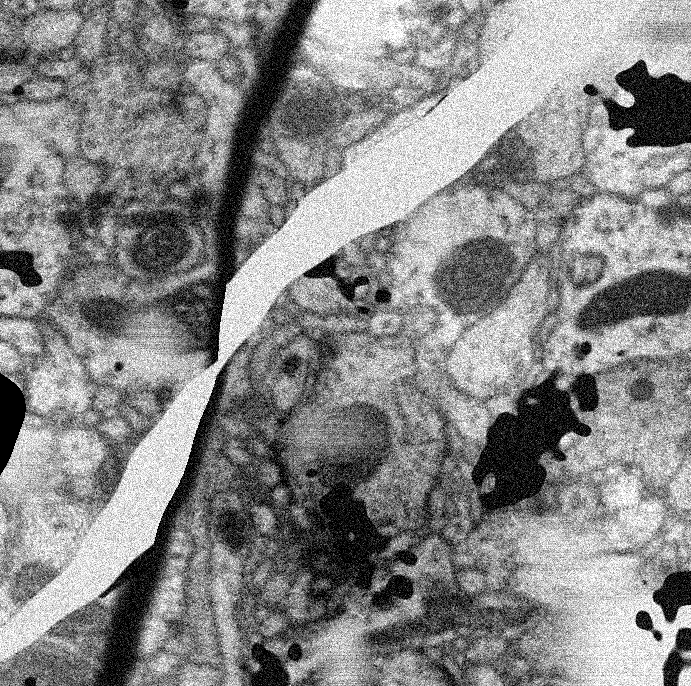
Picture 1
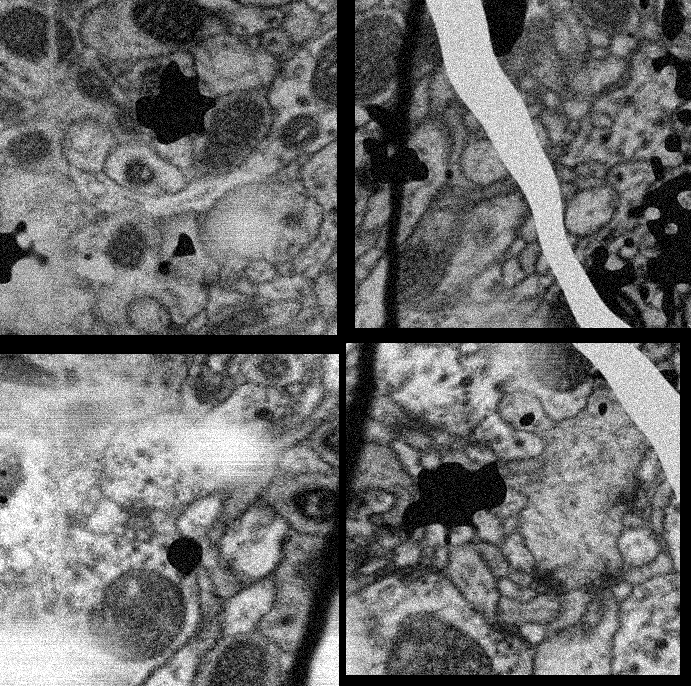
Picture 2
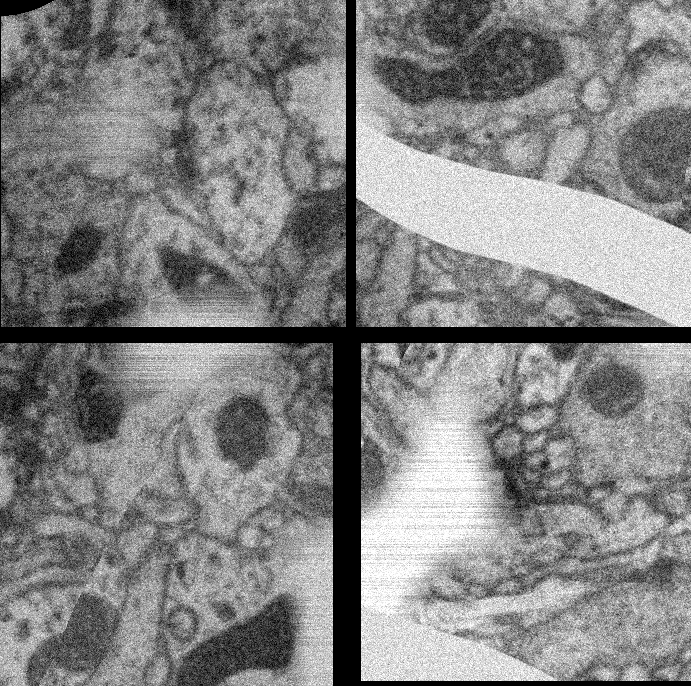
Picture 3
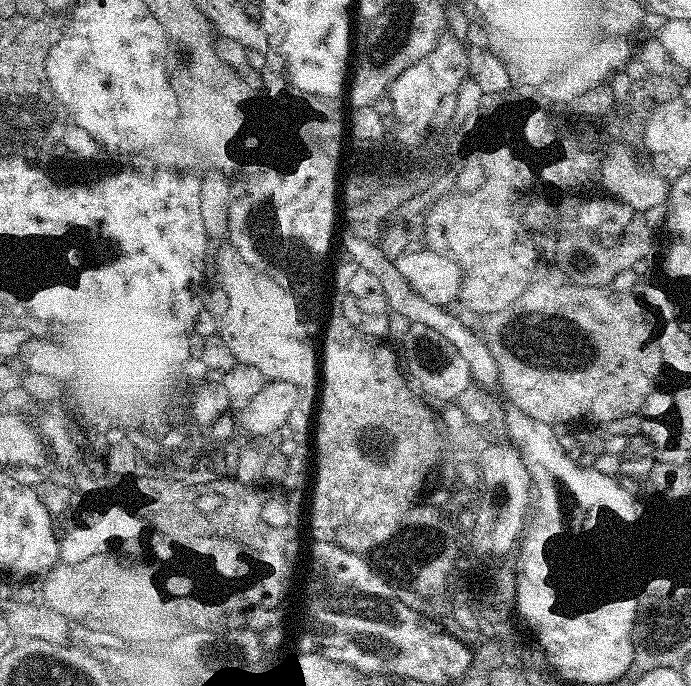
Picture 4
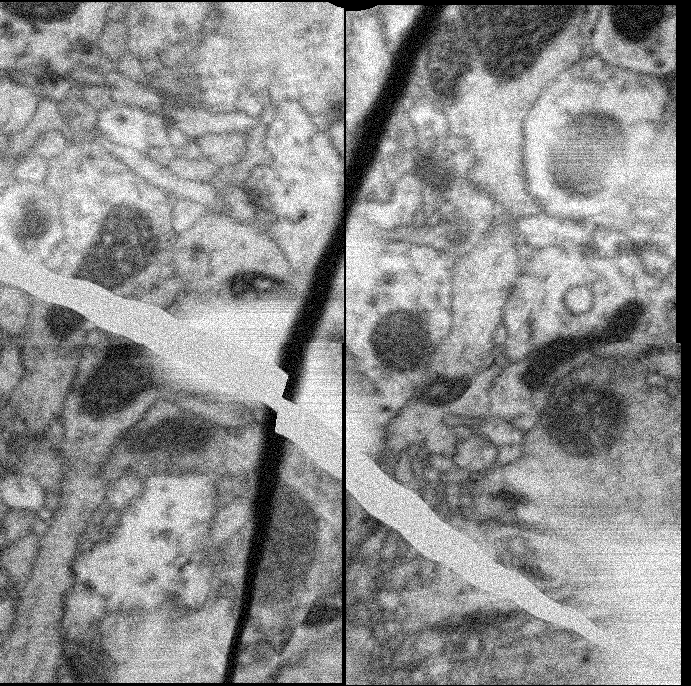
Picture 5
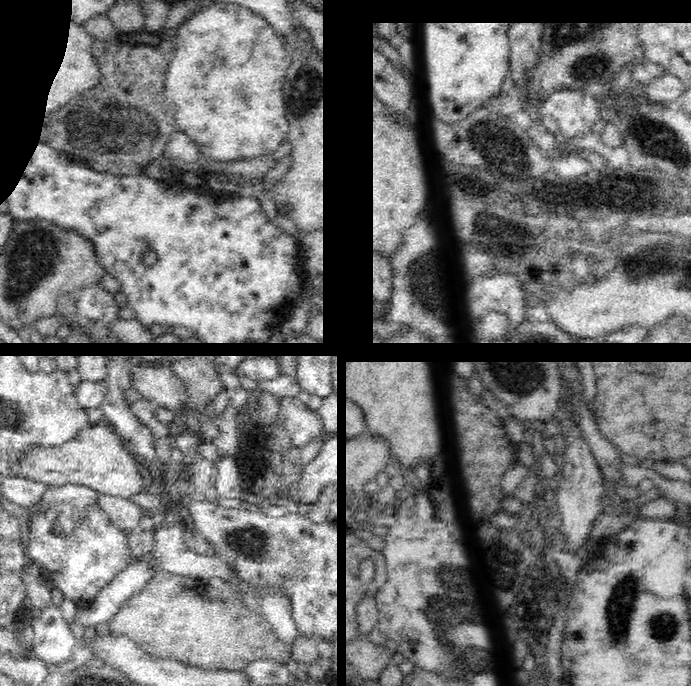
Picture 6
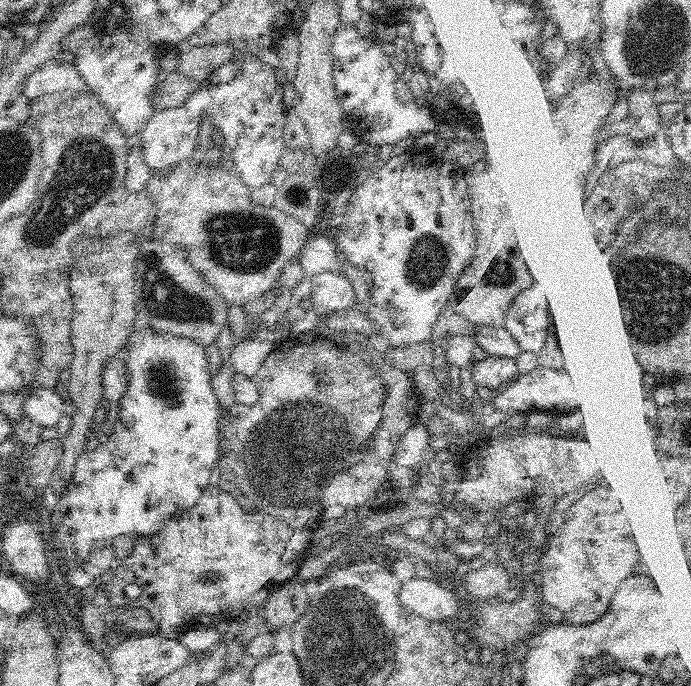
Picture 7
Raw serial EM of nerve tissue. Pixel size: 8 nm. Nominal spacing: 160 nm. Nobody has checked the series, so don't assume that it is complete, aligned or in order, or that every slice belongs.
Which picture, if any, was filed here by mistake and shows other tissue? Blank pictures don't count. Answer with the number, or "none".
2

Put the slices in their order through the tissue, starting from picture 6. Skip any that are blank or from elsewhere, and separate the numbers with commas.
6, 4, 1, 3, 5, 7

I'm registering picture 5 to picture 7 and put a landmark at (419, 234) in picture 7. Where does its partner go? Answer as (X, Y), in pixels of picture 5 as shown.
(402, 311)

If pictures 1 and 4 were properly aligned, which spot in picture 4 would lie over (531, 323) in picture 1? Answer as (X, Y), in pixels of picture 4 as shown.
(222, 280)

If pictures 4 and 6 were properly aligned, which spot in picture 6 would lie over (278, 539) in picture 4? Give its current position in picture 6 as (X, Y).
(354, 577)

